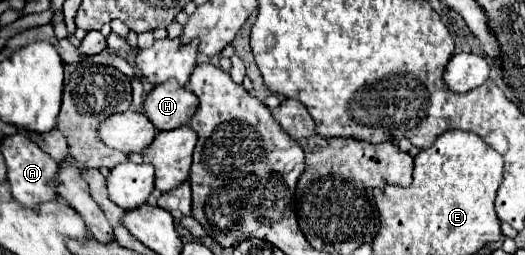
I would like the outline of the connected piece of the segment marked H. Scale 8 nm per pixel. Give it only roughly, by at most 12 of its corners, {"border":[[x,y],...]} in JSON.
{"border":[[174,81],[156,85],[144,115],[158,131],[188,125],[196,95]]}

